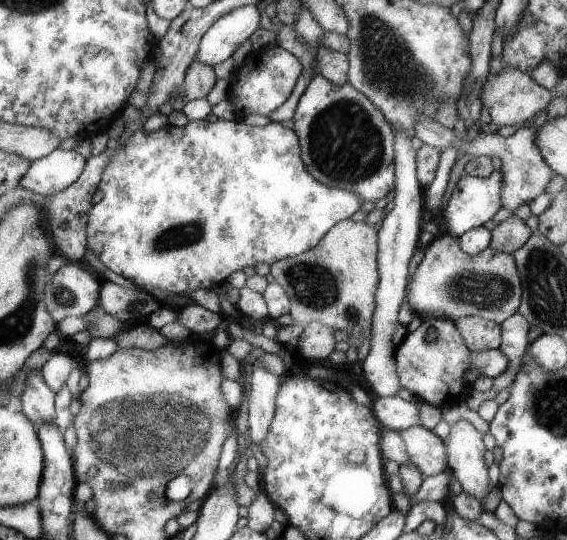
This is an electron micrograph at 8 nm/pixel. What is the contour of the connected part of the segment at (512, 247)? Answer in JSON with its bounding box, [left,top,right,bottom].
[490,214,533,254]

